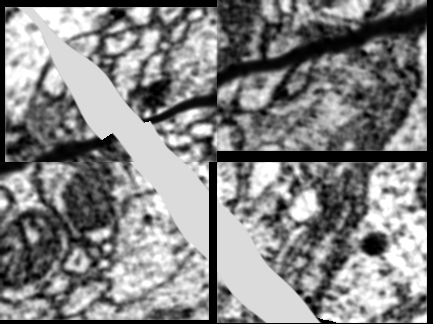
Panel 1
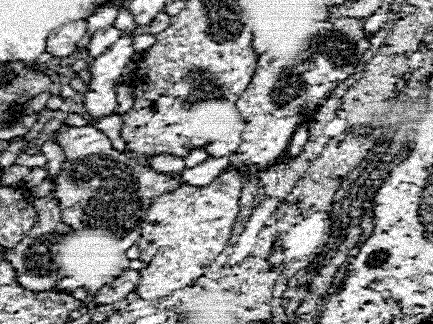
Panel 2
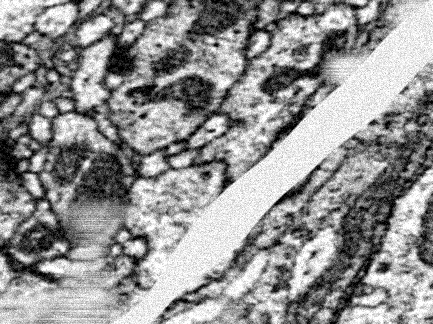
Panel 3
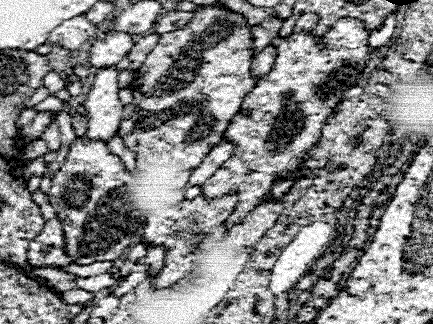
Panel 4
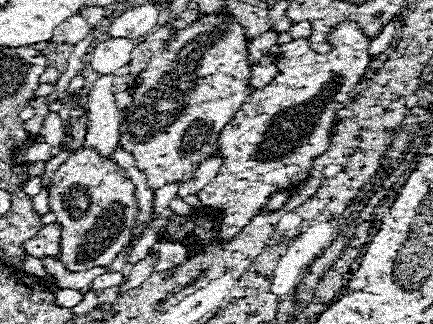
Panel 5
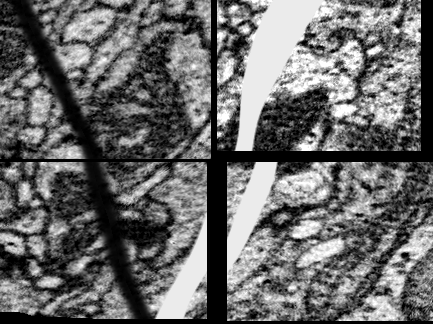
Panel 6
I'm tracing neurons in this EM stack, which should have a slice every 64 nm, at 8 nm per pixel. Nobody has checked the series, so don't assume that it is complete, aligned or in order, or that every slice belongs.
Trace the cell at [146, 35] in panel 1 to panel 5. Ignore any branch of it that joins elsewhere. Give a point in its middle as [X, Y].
[103, 116]

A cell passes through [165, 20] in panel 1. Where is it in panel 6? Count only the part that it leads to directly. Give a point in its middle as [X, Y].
[91, 26]

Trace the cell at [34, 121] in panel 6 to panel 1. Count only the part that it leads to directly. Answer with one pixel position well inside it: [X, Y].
[23, 254]

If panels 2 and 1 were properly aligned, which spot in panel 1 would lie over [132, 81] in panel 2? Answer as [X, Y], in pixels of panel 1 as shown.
[152, 87]

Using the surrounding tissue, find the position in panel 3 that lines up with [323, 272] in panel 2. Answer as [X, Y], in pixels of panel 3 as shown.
[333, 285]

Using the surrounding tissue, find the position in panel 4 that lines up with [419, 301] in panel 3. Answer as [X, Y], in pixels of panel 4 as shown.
[411, 291]

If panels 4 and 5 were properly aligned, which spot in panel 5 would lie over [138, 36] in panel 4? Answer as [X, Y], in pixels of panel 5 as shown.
[138, 36]

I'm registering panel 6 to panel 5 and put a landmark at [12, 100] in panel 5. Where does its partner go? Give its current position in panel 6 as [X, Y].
[4, 81]

